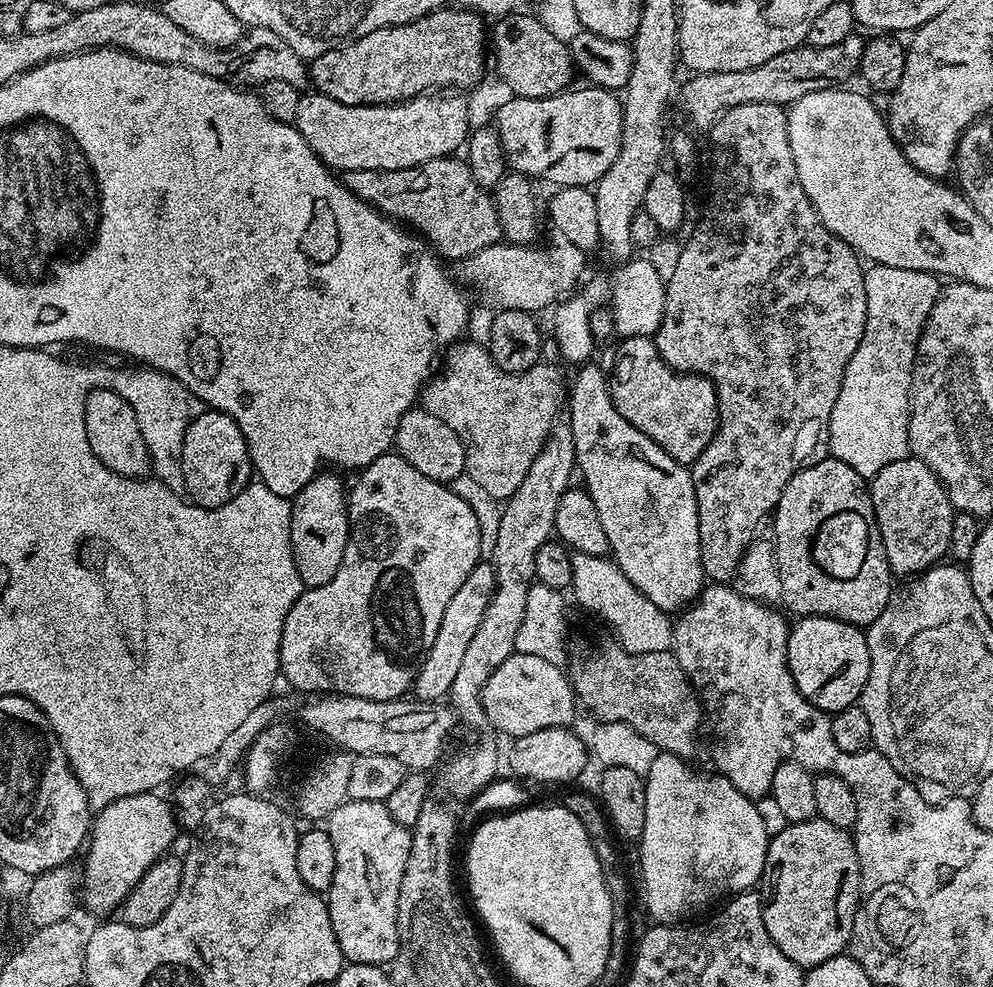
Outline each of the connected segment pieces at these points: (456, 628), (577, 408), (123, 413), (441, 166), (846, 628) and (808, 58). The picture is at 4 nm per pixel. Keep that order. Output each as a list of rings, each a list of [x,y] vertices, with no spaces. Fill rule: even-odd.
[[[488,562],[477,564],[474,570],[470,570],[466,582],[458,586],[458,594],[454,594],[454,598],[450,598],[446,605],[446,614],[442,614],[442,626],[438,626],[438,634],[434,634],[434,642],[416,672],[414,696],[417,701],[440,702],[451,693],[454,678],[458,675],[458,665],[470,646],[470,638],[474,638],[474,633],[478,631],[478,622],[482,622],[482,614],[495,591],[496,573]]]
[[[585,363],[575,371],[577,374],[570,388],[570,400],[566,402],[566,408],[568,404],[570,410],[568,423],[574,438],[576,468],[584,478],[585,491],[597,507],[611,557],[639,592],[659,609],[672,614],[691,604],[706,582],[701,566],[697,495],[694,494],[691,469],[671,458],[653,439],[647,438],[622,417],[613,404],[607,373],[595,364]]]
[[[95,388],[86,398],[84,413],[86,414],[86,438],[90,438],[90,450],[94,450],[96,457],[107,468],[123,476],[144,478],[149,475],[148,451],[141,438],[141,417],[137,409],[132,408],[130,402],[126,402],[126,398],[105,388]]]
[[[450,155],[410,166],[406,170],[354,170],[343,173],[342,183],[354,195],[362,198],[362,202],[371,204],[389,220],[397,221],[413,233],[419,234],[441,257],[447,258],[452,252],[461,252],[464,257],[473,256],[478,254],[478,250],[504,240],[496,203],[493,202],[489,189],[483,188],[474,180],[467,159]]]
[[[801,616],[788,629],[788,665],[798,690],[818,710],[835,714],[859,701],[870,674],[870,646],[863,627],[829,616]]]
[[[853,34],[842,38],[842,42],[837,42],[835,46],[801,46],[774,54],[770,62],[762,62],[762,66],[750,70],[696,74],[691,77],[693,80],[685,84],[683,81],[679,85],[678,100],[680,96],[680,104],[685,114],[692,119],[693,126],[704,130],[711,130],[719,122],[720,116],[734,106],[750,102],[791,106],[798,98],[811,92],[847,85],[847,80],[860,71],[865,43],[865,37]]]

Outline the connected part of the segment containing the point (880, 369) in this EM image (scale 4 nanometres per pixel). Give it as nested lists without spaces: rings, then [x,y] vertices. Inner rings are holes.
[[[872,264],[864,273],[864,285],[866,286],[866,330],[862,334],[862,342],[858,342],[858,350],[854,350],[854,358],[844,371],[842,378],[842,390],[838,390],[838,402],[834,402],[834,410],[830,414],[830,422],[826,433],[826,448],[830,451],[831,459],[846,462],[850,470],[858,470],[858,474],[865,478],[877,476],[890,462],[909,459],[910,449],[908,447],[908,410],[912,406],[912,369],[916,366],[916,347],[920,341],[922,330],[930,318],[930,310],[934,310],[936,299],[940,297],[942,291],[941,277],[922,270],[902,270],[898,266],[882,266]]]

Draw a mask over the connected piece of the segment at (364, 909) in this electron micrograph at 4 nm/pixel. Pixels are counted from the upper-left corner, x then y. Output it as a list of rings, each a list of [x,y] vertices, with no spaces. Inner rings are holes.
[[[346,799],[326,819],[326,831],[334,842],[334,882],[326,893],[326,903],[338,946],[349,964],[391,965],[400,949],[398,930],[398,890],[402,886],[402,874],[406,870],[406,858],[410,858],[412,833],[394,818],[382,800],[362,802]]]

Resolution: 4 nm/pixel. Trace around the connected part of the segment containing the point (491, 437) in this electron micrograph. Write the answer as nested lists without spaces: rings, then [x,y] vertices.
[[[457,342],[443,353],[442,367],[424,385],[418,400],[425,410],[434,414],[434,418],[446,422],[446,426],[450,426],[450,430],[458,434],[466,456],[464,466],[467,479],[472,479],[486,495],[504,502],[516,493],[518,486],[522,486],[526,470],[530,470],[544,439],[551,432],[553,424],[557,423],[556,407],[559,404],[561,407],[562,404],[560,372],[552,364],[539,362],[525,372],[507,373],[491,360],[491,355],[483,343],[464,343]]]

